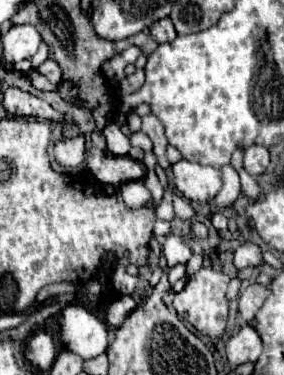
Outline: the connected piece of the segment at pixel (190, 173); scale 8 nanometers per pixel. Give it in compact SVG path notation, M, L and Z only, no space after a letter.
M181 160L173 164L175 190L191 202L209 204L223 186L223 174L219 168L203 166L197 162Z

